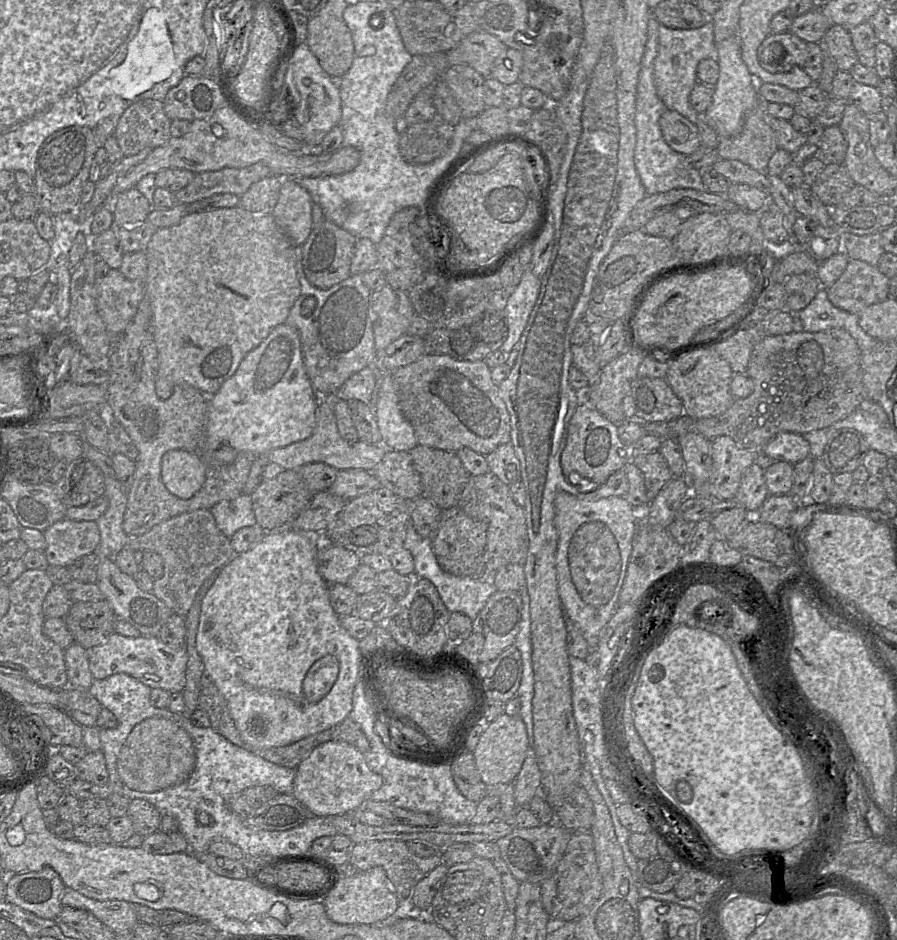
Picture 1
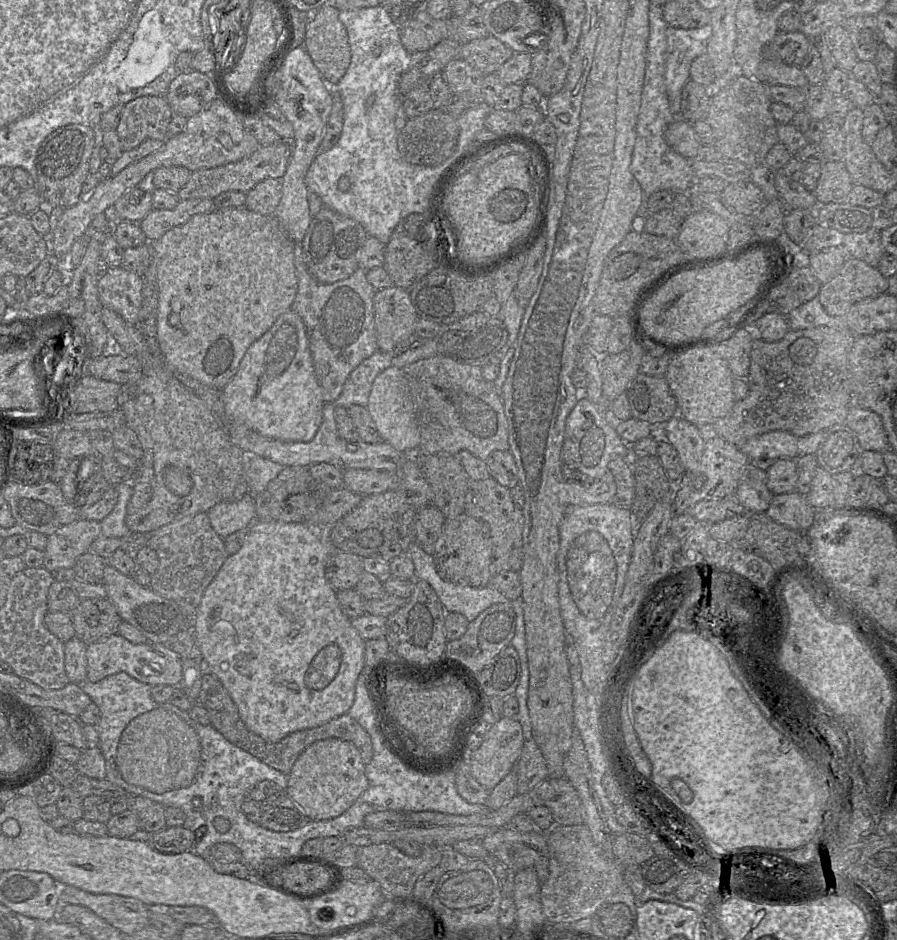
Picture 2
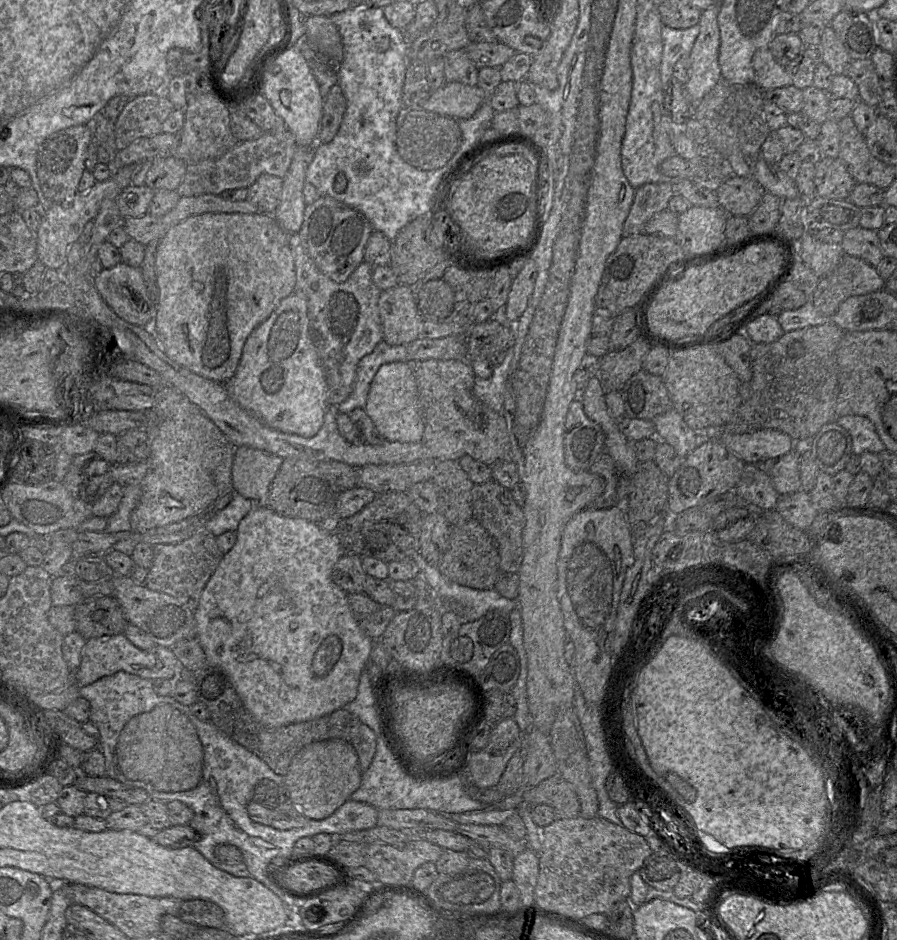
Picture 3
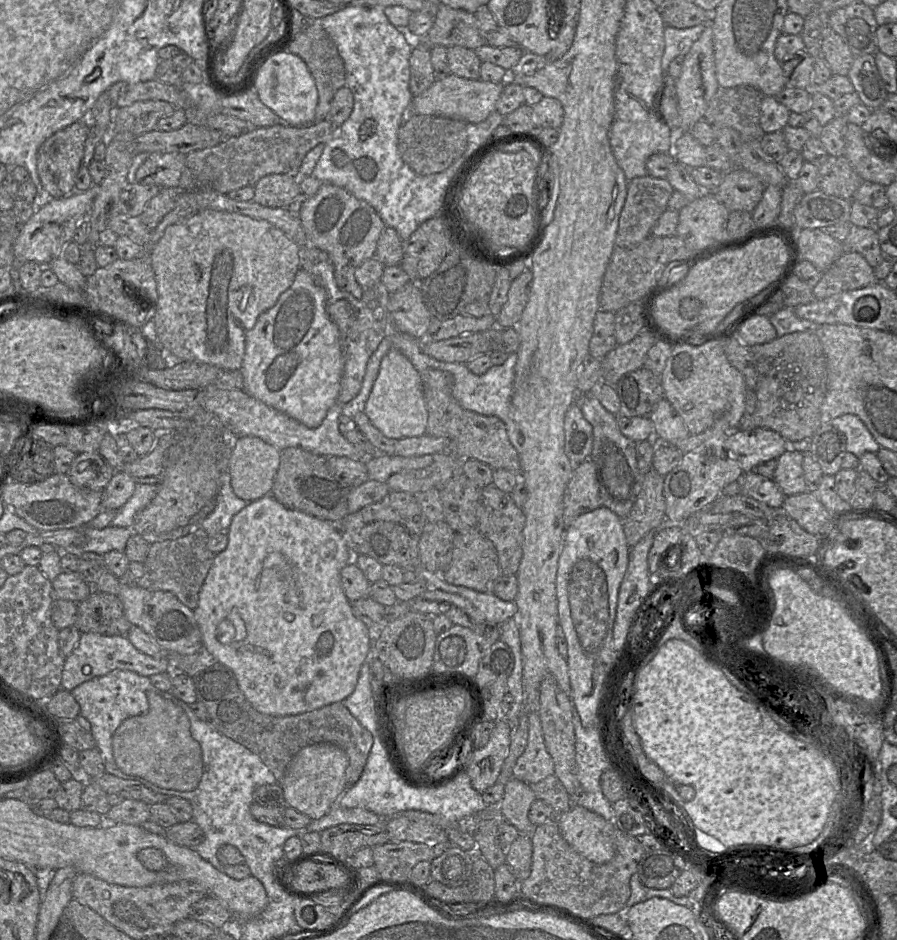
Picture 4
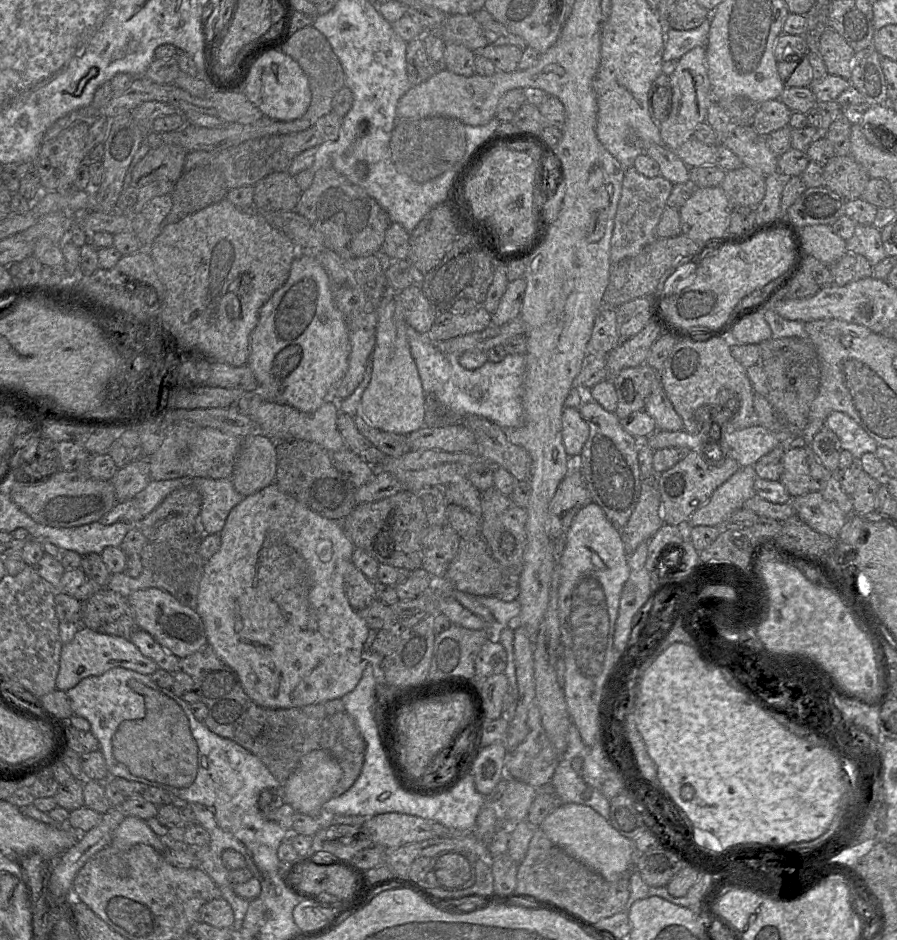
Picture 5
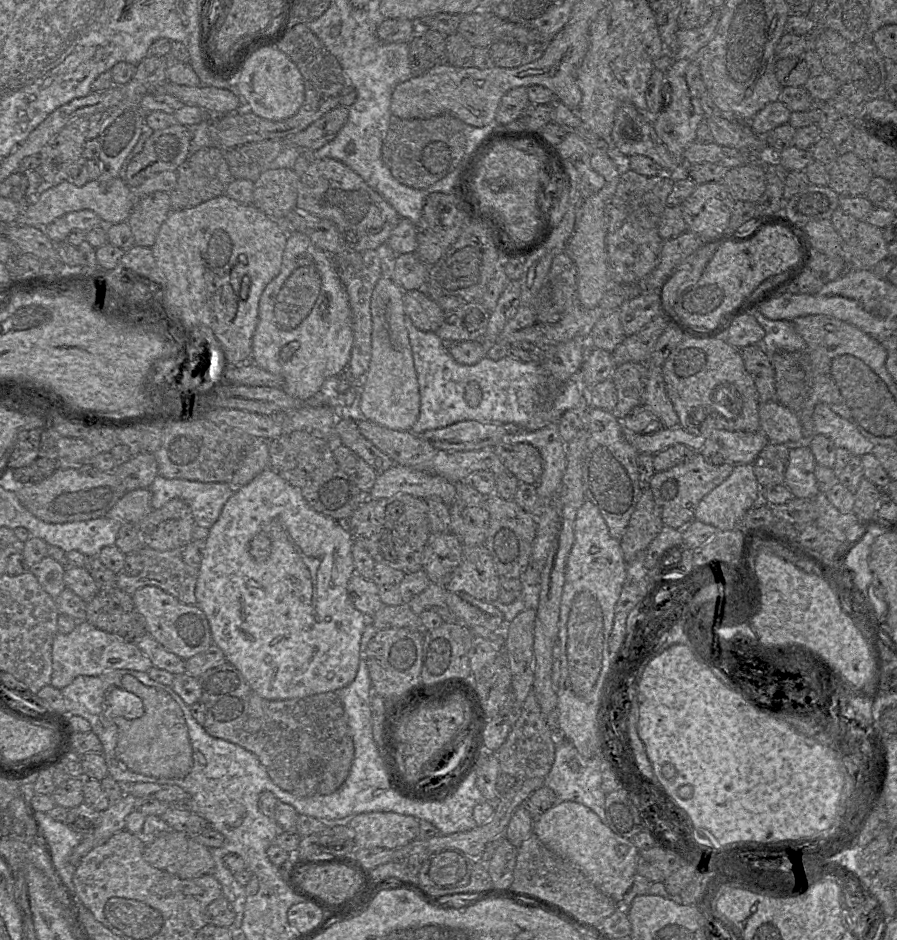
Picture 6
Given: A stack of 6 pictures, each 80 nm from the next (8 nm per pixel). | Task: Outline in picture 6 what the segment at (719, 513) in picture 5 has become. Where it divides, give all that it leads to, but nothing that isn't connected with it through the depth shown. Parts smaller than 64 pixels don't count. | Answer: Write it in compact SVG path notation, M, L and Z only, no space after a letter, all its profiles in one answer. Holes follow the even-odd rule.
M734 465L732 473L699 502L694 520L711 525L719 531L741 527L744 514L761 501L761 488L756 480L753 465Z

